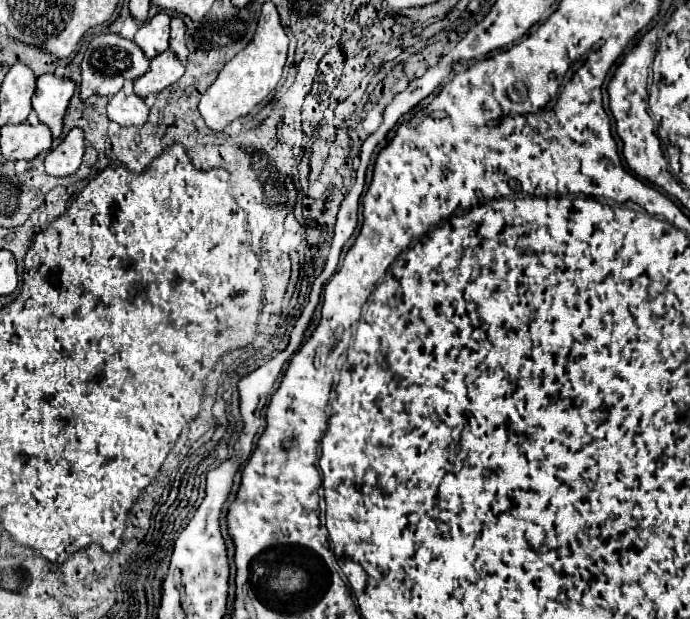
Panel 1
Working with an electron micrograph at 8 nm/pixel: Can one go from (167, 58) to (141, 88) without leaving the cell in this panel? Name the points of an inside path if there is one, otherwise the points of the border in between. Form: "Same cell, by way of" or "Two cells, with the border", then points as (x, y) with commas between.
Same cell, by way of (160, 75)

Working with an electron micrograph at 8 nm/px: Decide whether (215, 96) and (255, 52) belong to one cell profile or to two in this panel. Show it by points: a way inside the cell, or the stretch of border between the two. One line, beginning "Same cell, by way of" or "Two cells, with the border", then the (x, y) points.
Same cell, by way of (240, 73)

